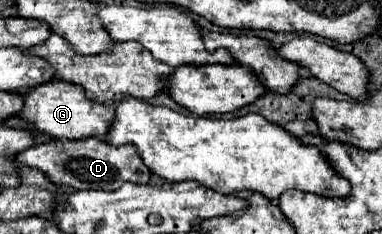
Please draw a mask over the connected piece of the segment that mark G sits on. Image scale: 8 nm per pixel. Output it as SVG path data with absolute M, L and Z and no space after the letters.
M57 79L41 83L33 89L19 91L19 97L23 99L23 109L19 117L25 123L31 123L37 131L47 133L55 139L85 139L85 137L101 139L109 129L115 113L115 105L93 103L85 97L85 91L81 91L81 87L71 83L61 83Z

